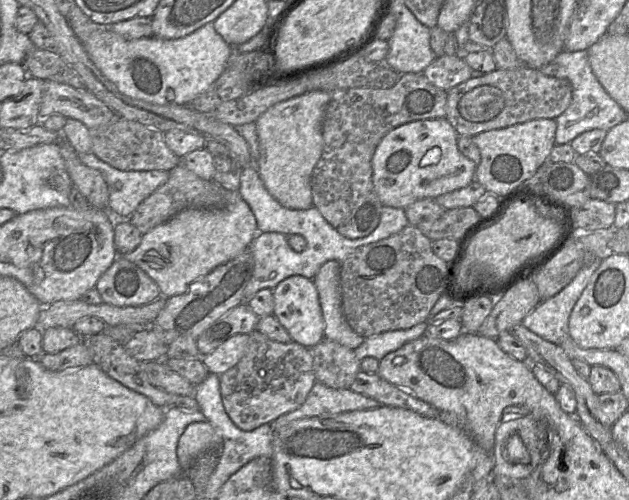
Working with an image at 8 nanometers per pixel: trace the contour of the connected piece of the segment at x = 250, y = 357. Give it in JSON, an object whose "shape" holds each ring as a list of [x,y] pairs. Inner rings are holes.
{"shape":[[[254,329],[240,361],[219,375],[224,408],[233,422],[243,430],[252,430],[270,423],[280,415],[300,407],[315,384],[311,349],[291,341],[271,340]]]}

